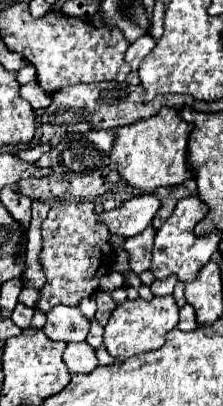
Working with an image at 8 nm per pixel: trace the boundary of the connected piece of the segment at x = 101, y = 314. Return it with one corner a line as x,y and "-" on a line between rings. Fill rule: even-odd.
97,291
95,297
97,304
95,318
103,327
105,327
112,311
116,307
116,304
111,295
103,291

